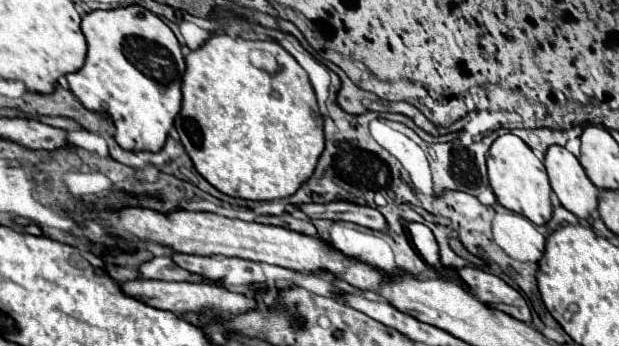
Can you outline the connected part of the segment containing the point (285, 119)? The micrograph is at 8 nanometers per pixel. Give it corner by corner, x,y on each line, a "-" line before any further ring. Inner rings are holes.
227,33
211,35
199,49
185,49
185,73
181,81
183,103
175,119
179,139
195,169
221,193
241,199
271,201
293,195
315,171
325,147
323,119
317,113
317,99
309,75
279,43
249,41
-
251,49
265,49
275,55
279,69
271,75
249,63

